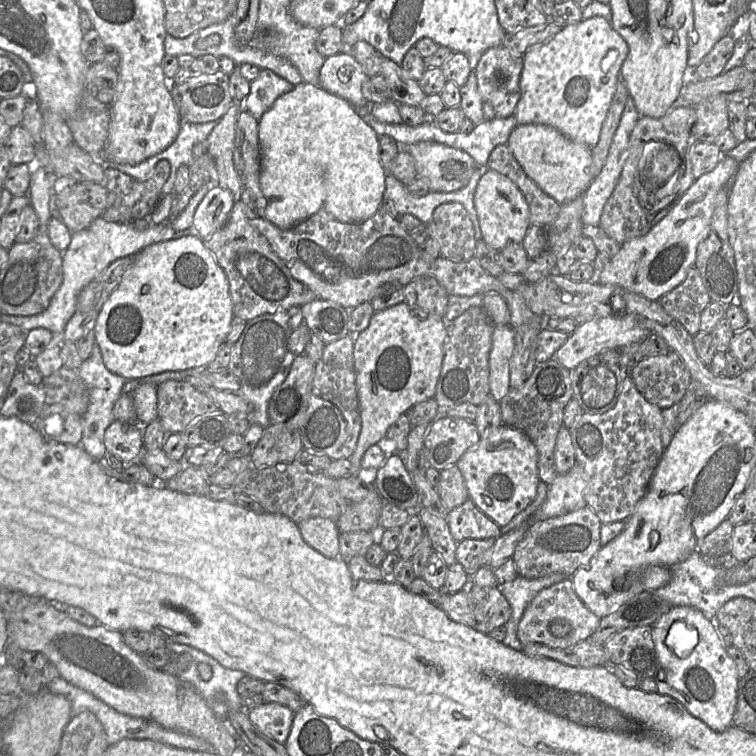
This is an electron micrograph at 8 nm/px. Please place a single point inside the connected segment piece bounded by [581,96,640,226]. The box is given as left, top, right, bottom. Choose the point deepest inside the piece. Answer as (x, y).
(600, 189)

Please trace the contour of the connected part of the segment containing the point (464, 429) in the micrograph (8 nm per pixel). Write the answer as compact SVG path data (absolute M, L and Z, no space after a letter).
M439 415L424 438L427 465L438 471L456 464L480 440L474 421Z

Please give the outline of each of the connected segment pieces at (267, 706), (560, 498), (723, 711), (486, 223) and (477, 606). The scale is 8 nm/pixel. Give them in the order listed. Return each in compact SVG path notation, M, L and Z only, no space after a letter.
M264 703L248 712L250 721L266 736L285 745L291 731L294 713L278 703Z
M576 463L567 473L557 475L548 485L546 499L534 514L533 521L562 516L587 506L589 480L589 475L579 463Z
M673 606L652 626L652 638L659 662L657 693L677 700L715 732L732 726L740 679L712 621L696 608Z
M487 169L480 177L474 193L482 239L496 251L510 243L522 243L530 227L529 207L517 185L505 175Z
M471 582L470 593L475 630L489 634L497 627L507 625L512 607L498 586L479 587Z

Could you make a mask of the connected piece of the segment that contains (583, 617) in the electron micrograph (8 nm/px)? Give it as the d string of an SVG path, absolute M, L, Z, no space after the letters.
M567 578L534 597L519 623L518 638L522 646L541 644L552 649L566 649L589 639L599 627L600 620L576 595L572 579Z

